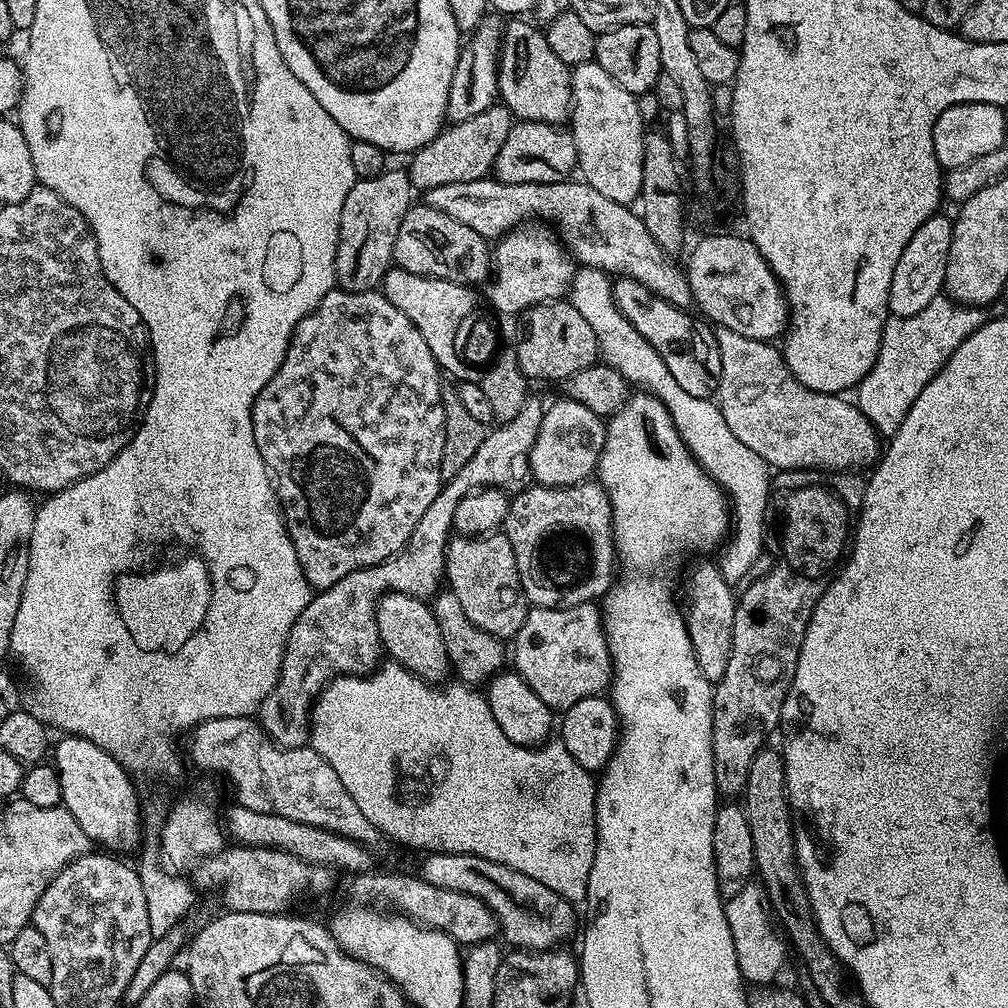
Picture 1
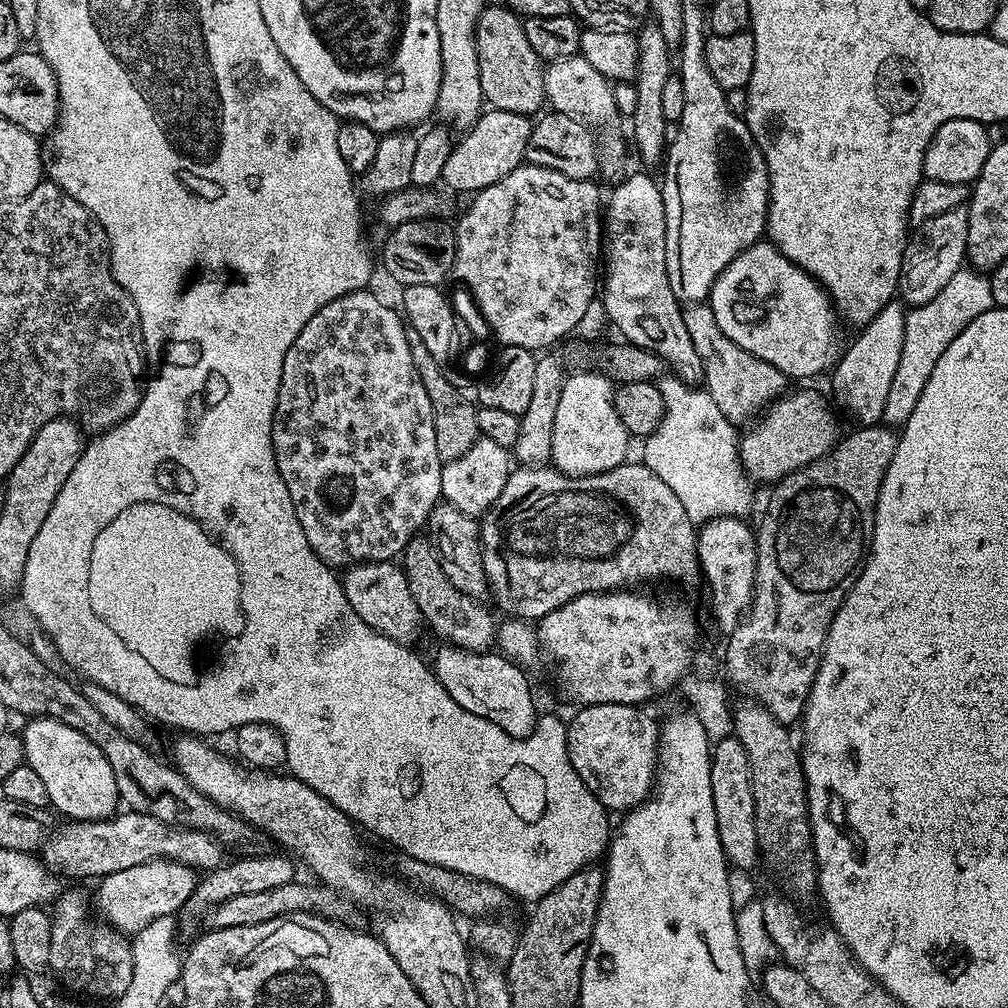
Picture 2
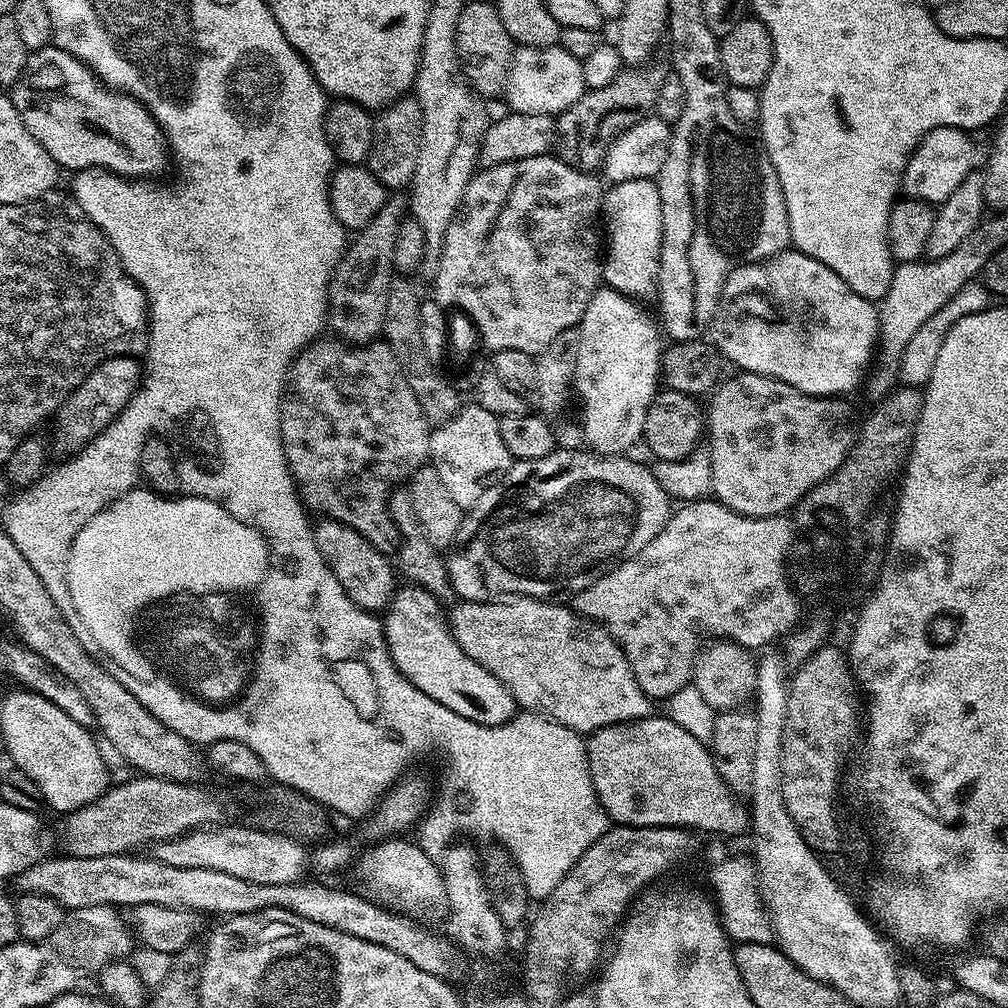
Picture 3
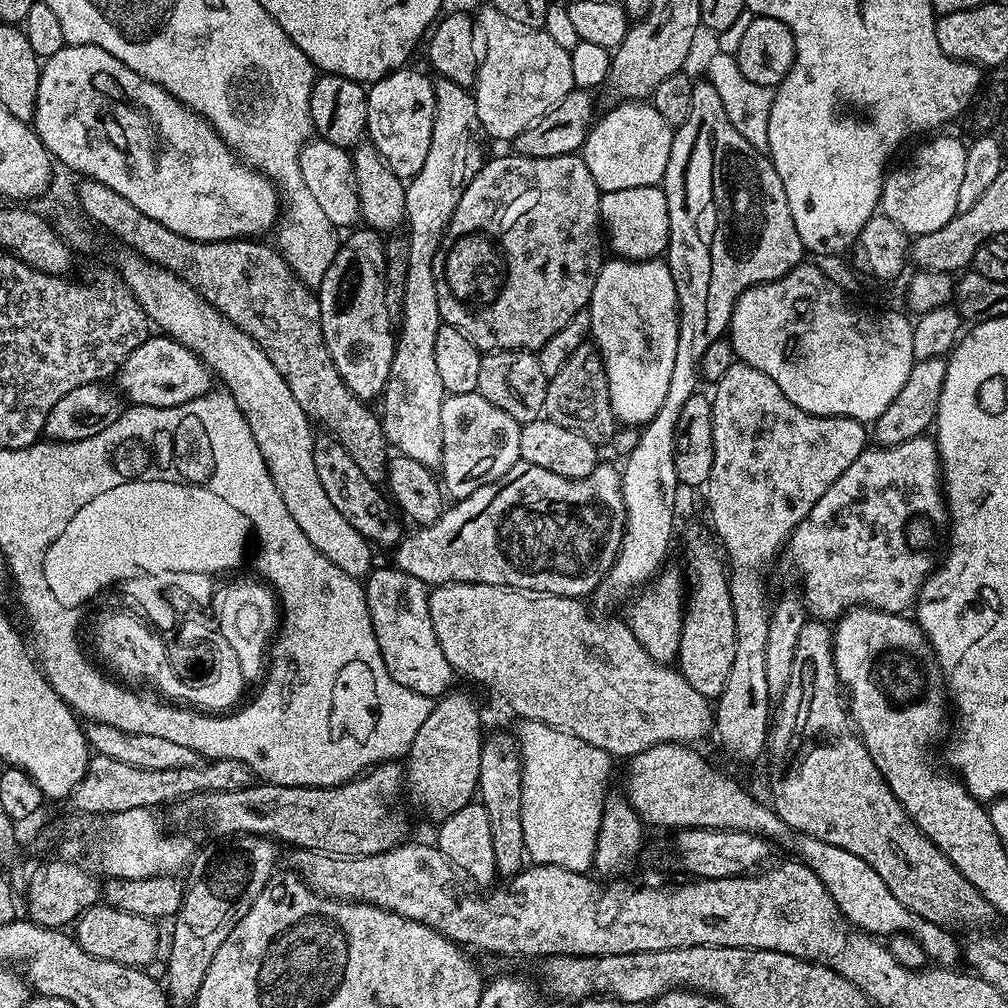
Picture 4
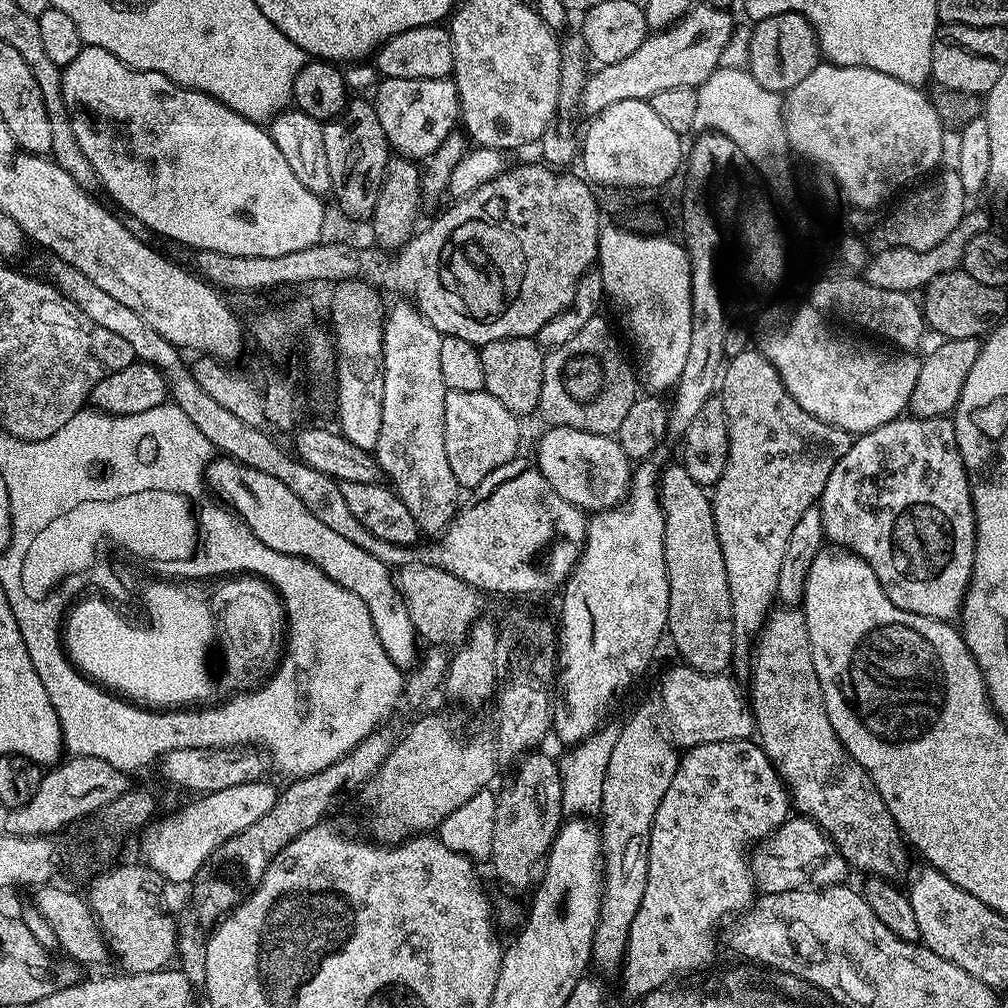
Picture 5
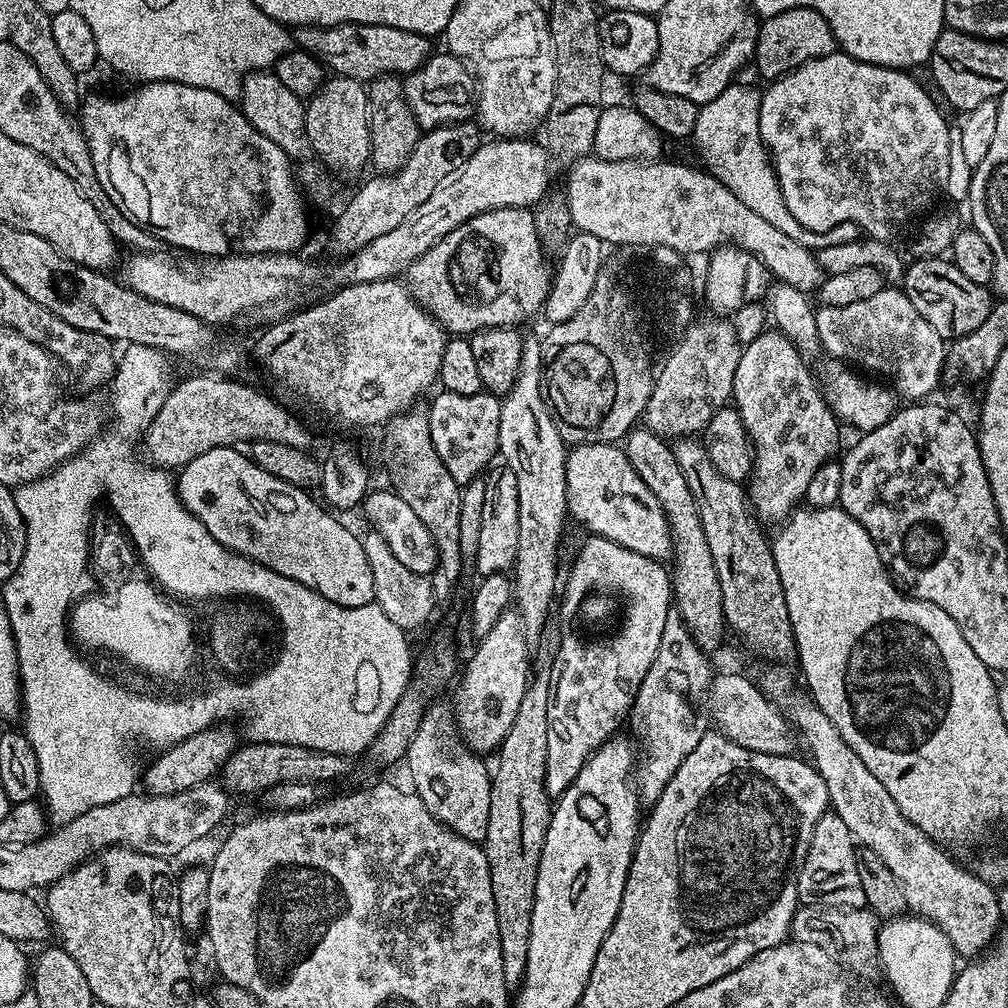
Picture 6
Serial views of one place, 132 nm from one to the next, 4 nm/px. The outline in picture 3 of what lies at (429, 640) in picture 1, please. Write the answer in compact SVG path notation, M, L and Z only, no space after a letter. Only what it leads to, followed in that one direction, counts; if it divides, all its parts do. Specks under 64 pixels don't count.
M327 518L315 521L314 542L318 542L322 558L326 558L330 570L334 570L334 578L342 582L342 590L346 590L346 594L359 608L377 614L387 609L398 587L398 576L393 561L385 553L379 552L358 530Z

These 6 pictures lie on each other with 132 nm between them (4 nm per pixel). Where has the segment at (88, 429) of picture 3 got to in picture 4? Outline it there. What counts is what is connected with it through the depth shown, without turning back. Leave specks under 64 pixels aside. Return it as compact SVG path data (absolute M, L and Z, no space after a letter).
M152 334L120 363L114 373L114 384L125 401L132 406L169 408L196 400L210 391L214 376L195 352L182 346L167 334Z

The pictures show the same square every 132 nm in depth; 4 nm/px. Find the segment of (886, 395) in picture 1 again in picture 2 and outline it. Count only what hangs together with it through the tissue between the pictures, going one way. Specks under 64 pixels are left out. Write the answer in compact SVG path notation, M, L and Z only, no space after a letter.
M971 267L959 268L950 277L950 282L930 298L930 302L909 307L904 313L904 337L902 338L902 358L898 358L898 370L894 373L894 382L890 385L890 394L886 398L886 410L883 423L888 426L903 426L910 414L914 414L914 406L918 406L918 398L922 398L922 390L930 378L938 358L978 314L986 314L986 310L996 307L991 279L985 273Z

